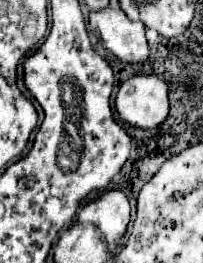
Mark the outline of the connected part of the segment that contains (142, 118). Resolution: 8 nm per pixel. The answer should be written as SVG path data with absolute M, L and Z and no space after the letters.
M146 74L128 78L116 94L118 116L136 128L156 128L168 116L168 86Z

